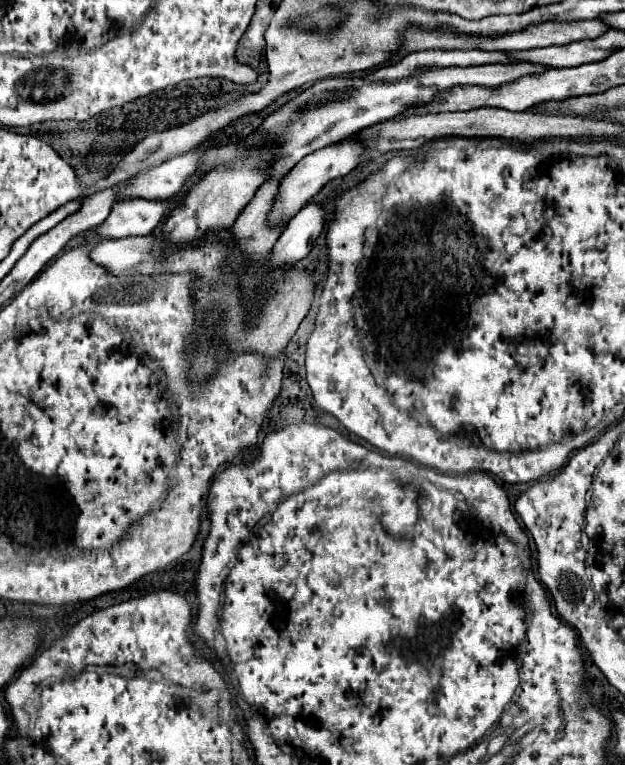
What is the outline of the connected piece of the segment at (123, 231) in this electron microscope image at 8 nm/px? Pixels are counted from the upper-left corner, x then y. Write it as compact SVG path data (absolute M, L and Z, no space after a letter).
M127 199L127 201L117 201L113 203L113 209L103 221L103 225L95 227L95 235L101 239L121 239L121 237L131 237L131 235L149 235L163 217L167 217L171 205L167 201L147 201L147 199Z

